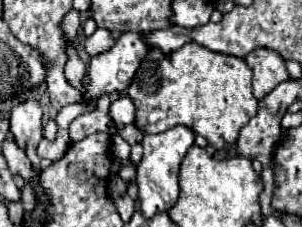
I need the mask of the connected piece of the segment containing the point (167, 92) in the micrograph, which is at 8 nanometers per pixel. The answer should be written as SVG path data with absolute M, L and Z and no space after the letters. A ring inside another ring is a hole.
M191 41L185 47L169 53L161 61L143 61L141 63L139 71L135 73L135 77L127 89L127 95L133 99L133 103L137 107L135 125L145 133L161 133L175 125L185 125L185 127L193 129L197 135L203 135L215 149L223 149L227 143L237 141L241 127L247 125L249 119L257 111L257 99L251 93L251 77L253 77L253 73L243 59L209 51L207 47L201 47L199 43ZM157 107L165 109L167 117L157 121L155 125L149 125L147 115L151 109L157 109Z

